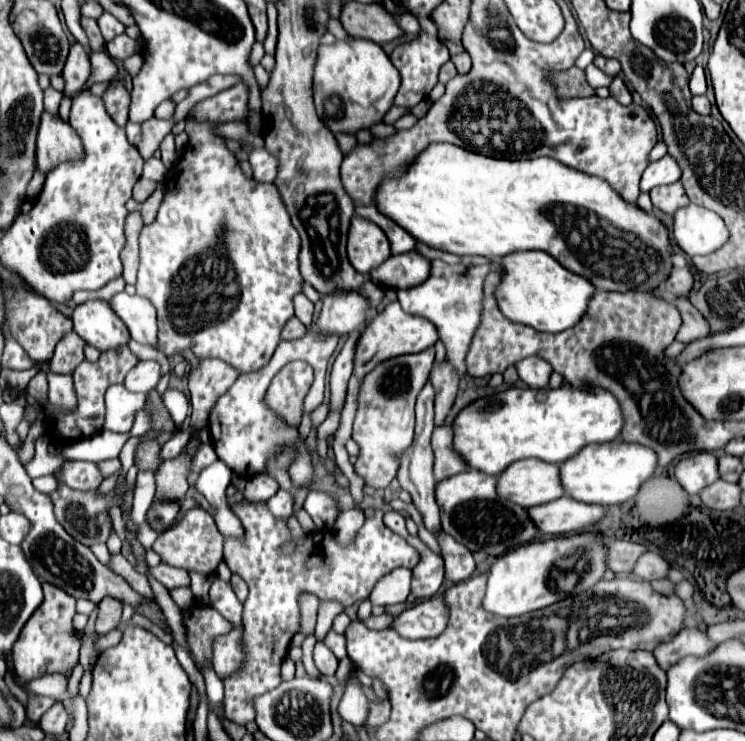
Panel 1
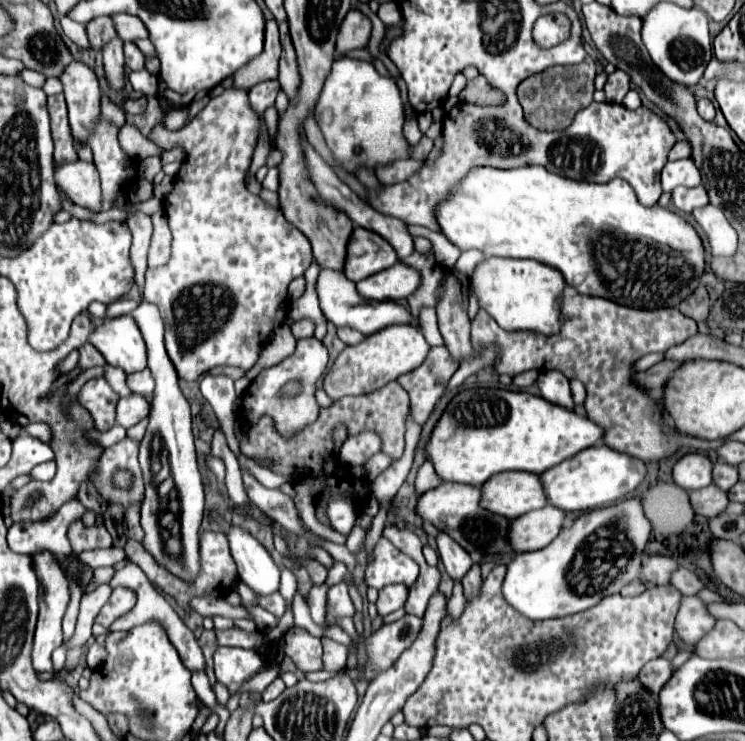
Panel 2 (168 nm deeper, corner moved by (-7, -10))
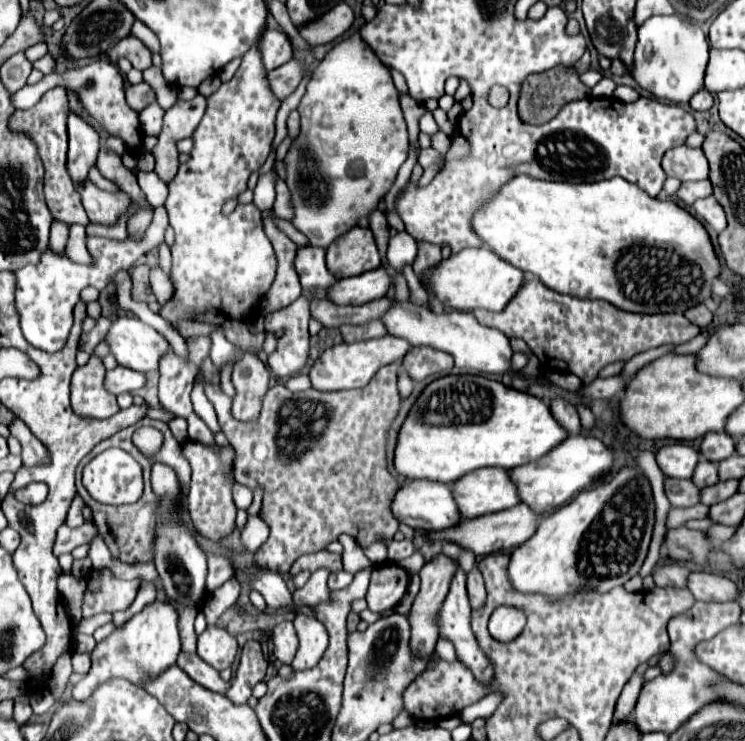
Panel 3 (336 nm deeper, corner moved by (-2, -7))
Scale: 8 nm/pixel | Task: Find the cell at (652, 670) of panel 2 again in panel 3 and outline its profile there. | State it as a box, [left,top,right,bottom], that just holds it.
[615,672,645,720]

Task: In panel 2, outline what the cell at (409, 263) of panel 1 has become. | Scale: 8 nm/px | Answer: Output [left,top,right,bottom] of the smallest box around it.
[358,263,420,301]

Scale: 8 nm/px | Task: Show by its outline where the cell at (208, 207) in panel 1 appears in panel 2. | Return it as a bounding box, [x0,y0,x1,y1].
[144,87,312,381]

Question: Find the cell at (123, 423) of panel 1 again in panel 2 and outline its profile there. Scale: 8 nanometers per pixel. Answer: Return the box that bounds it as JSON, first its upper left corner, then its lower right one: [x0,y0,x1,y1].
[116,395,150,429]

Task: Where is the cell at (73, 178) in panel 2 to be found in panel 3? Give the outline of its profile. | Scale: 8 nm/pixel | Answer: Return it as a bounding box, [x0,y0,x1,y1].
[75,180,131,224]

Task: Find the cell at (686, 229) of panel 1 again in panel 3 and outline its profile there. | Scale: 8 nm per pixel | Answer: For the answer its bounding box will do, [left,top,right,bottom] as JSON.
[693,196,727,232]

